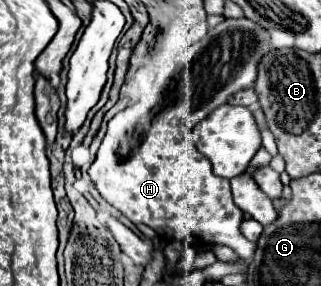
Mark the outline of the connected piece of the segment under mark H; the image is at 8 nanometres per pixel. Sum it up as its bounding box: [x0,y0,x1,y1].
[89,18,271,260]

